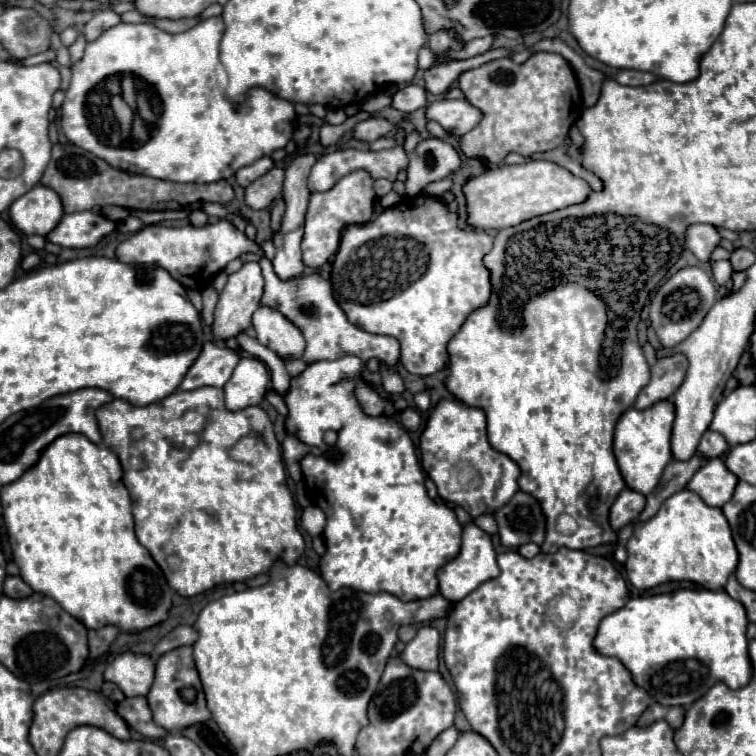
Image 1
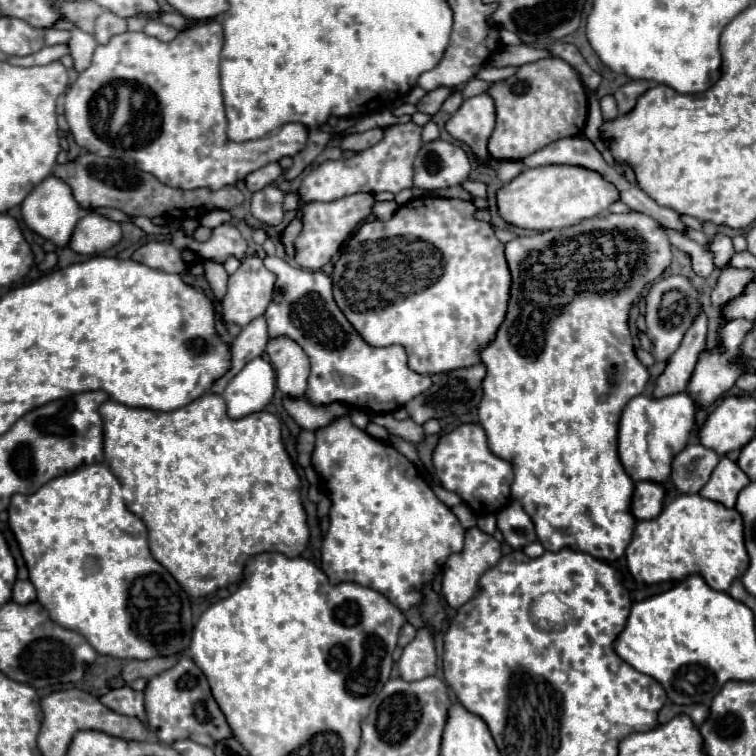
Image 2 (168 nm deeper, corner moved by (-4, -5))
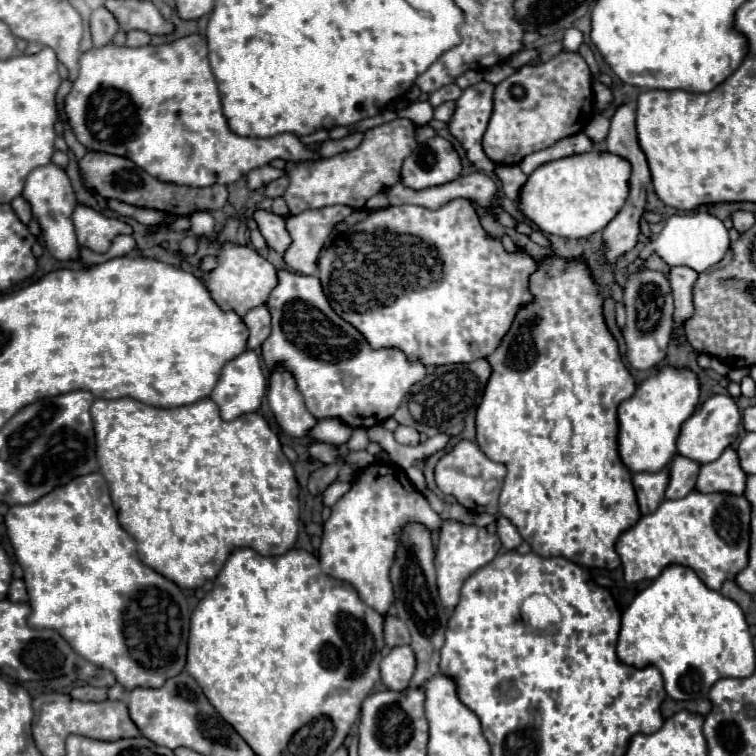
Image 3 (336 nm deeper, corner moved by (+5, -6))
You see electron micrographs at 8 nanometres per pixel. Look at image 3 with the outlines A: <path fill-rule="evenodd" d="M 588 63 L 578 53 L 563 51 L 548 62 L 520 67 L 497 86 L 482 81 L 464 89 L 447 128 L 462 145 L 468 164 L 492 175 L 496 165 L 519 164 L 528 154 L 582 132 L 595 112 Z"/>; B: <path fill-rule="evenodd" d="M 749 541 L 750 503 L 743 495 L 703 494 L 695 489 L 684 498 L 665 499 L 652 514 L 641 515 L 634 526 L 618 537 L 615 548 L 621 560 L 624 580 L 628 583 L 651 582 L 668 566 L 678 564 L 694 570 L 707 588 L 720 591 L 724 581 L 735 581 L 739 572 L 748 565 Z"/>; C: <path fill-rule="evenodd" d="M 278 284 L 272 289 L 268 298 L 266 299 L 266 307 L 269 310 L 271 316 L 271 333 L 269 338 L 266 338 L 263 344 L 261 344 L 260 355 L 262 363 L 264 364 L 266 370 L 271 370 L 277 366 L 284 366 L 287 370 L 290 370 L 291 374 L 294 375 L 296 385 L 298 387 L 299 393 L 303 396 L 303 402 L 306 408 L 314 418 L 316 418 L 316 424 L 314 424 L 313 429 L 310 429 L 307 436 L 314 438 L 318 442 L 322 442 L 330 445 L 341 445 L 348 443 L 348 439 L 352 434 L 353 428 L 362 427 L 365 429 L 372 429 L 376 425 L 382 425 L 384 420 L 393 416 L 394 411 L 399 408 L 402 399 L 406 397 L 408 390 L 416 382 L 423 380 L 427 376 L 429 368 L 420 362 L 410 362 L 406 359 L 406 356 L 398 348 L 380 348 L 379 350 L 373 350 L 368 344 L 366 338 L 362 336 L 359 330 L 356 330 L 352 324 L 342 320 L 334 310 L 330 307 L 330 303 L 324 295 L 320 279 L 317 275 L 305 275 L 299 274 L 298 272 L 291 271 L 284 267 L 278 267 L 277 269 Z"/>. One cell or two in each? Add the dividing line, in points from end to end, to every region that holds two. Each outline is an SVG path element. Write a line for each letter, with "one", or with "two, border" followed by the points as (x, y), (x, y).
A: two, border (495, 86), (492, 92), (491, 114), (483, 133), (481, 145), (483, 151), (497, 164)
B: one
C: two, border (316, 419), (324, 416), (335, 416), (352, 428)

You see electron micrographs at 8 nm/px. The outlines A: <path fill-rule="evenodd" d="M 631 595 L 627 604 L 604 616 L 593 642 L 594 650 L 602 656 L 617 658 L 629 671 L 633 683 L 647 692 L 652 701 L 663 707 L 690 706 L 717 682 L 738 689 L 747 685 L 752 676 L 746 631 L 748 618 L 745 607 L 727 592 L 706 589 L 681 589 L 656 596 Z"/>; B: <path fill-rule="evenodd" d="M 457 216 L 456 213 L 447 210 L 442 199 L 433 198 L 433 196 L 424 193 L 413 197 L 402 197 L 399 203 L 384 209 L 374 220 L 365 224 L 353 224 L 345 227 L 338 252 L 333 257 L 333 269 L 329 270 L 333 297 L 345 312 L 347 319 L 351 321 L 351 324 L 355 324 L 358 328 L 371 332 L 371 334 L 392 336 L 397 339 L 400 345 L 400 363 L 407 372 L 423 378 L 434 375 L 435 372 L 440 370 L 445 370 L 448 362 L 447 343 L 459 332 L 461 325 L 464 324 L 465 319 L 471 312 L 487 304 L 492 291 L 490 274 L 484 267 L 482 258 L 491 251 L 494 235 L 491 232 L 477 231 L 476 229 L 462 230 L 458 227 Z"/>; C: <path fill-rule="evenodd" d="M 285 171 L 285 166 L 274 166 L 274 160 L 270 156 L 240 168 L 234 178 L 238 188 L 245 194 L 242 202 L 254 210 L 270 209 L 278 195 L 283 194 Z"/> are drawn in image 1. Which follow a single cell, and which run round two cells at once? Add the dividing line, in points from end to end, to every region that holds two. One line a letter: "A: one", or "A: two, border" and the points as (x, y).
A: one
B: one
C: two, border (274, 166), (251, 181), (242, 190)

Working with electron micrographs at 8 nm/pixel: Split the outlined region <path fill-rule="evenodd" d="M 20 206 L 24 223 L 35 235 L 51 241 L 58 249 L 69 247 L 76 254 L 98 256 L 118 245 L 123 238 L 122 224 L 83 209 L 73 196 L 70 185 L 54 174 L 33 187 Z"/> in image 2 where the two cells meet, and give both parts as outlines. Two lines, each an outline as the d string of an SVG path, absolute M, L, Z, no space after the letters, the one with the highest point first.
M54 174L49 175L39 185L33 187L33 190L28 193L20 206L24 223L35 235L42 236L44 240L51 241L58 249L69 245L75 226L88 212L88 210L83 209L77 203L70 185Z
M87 212L75 226L69 247L86 256L103 255L122 240L122 224L101 214Z

